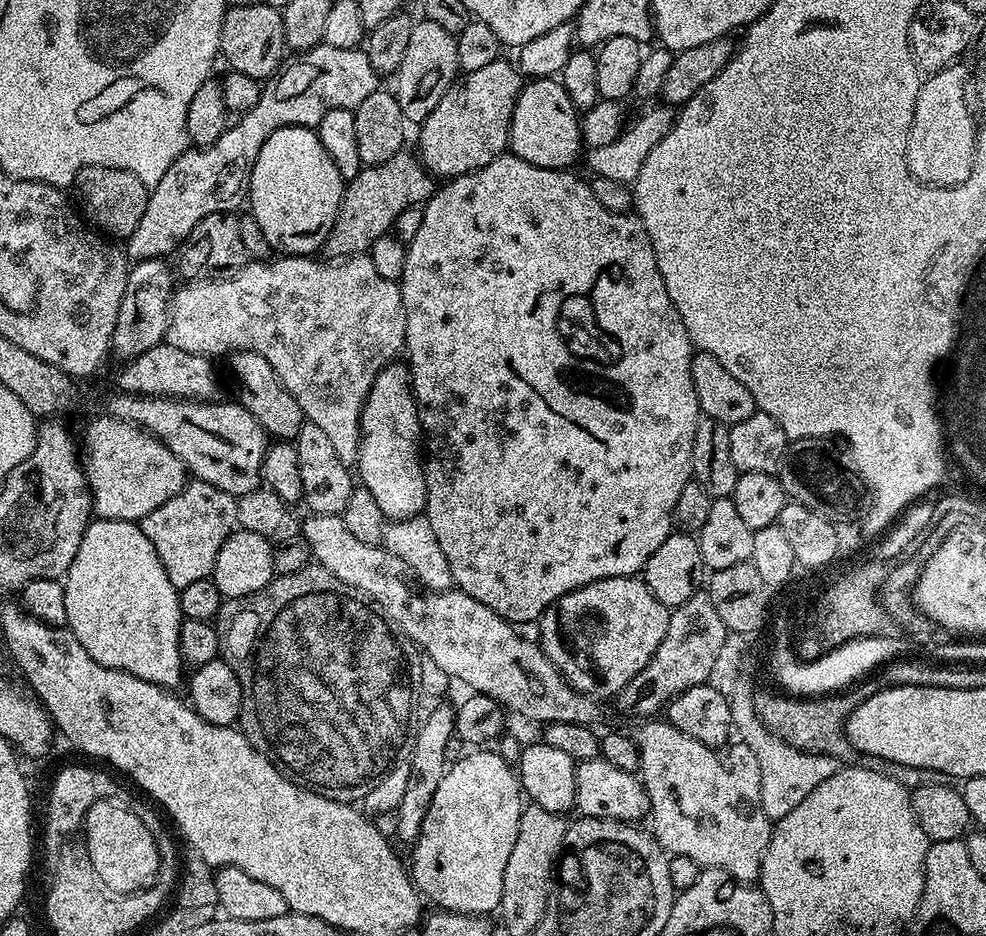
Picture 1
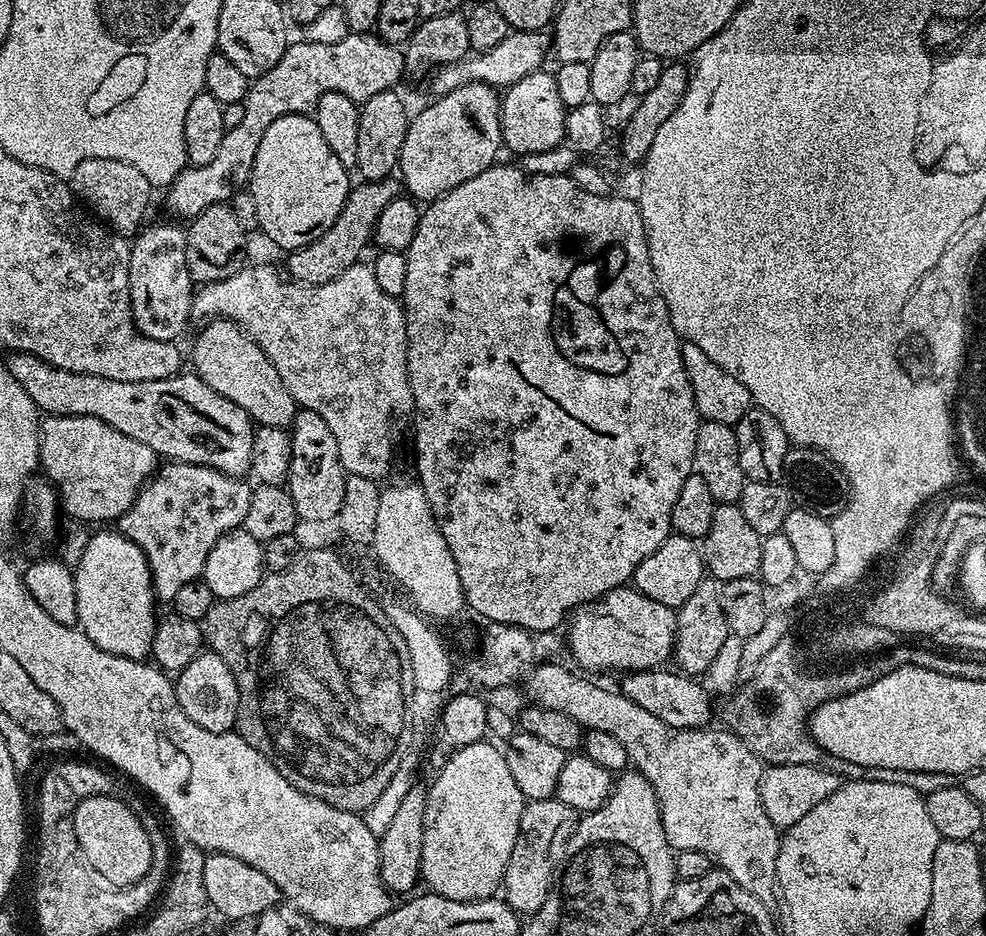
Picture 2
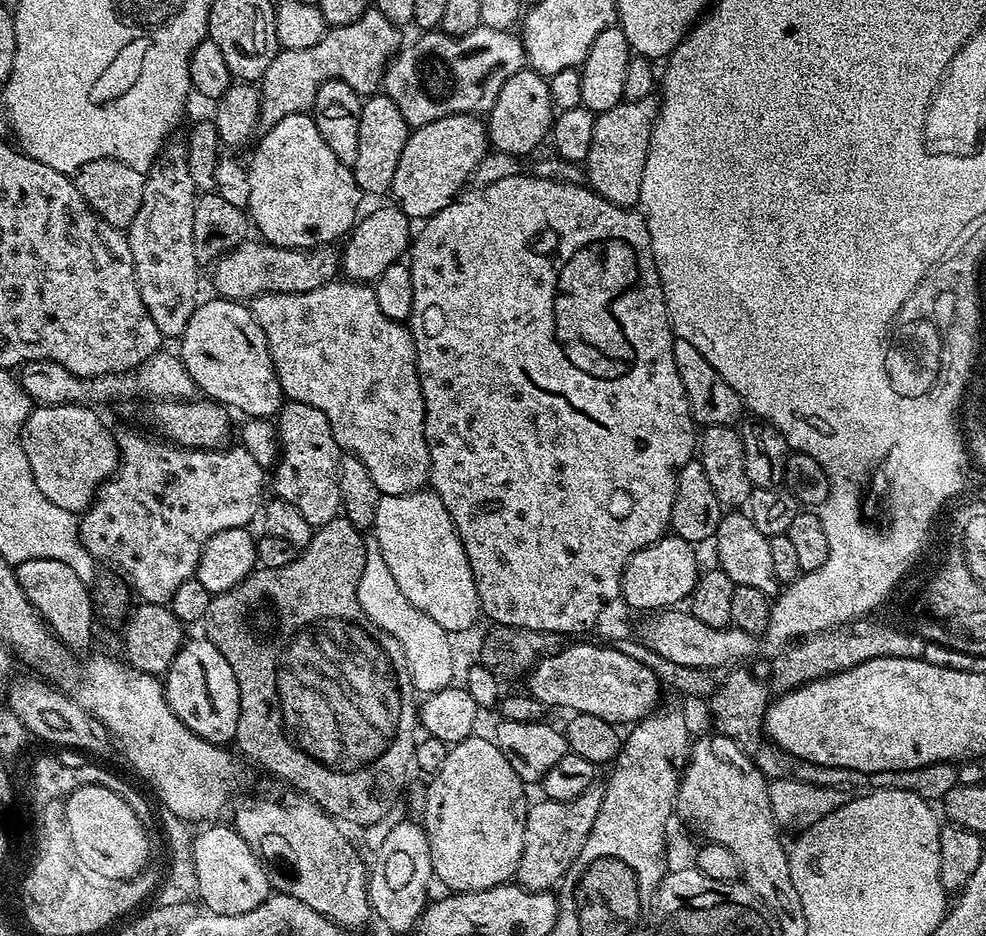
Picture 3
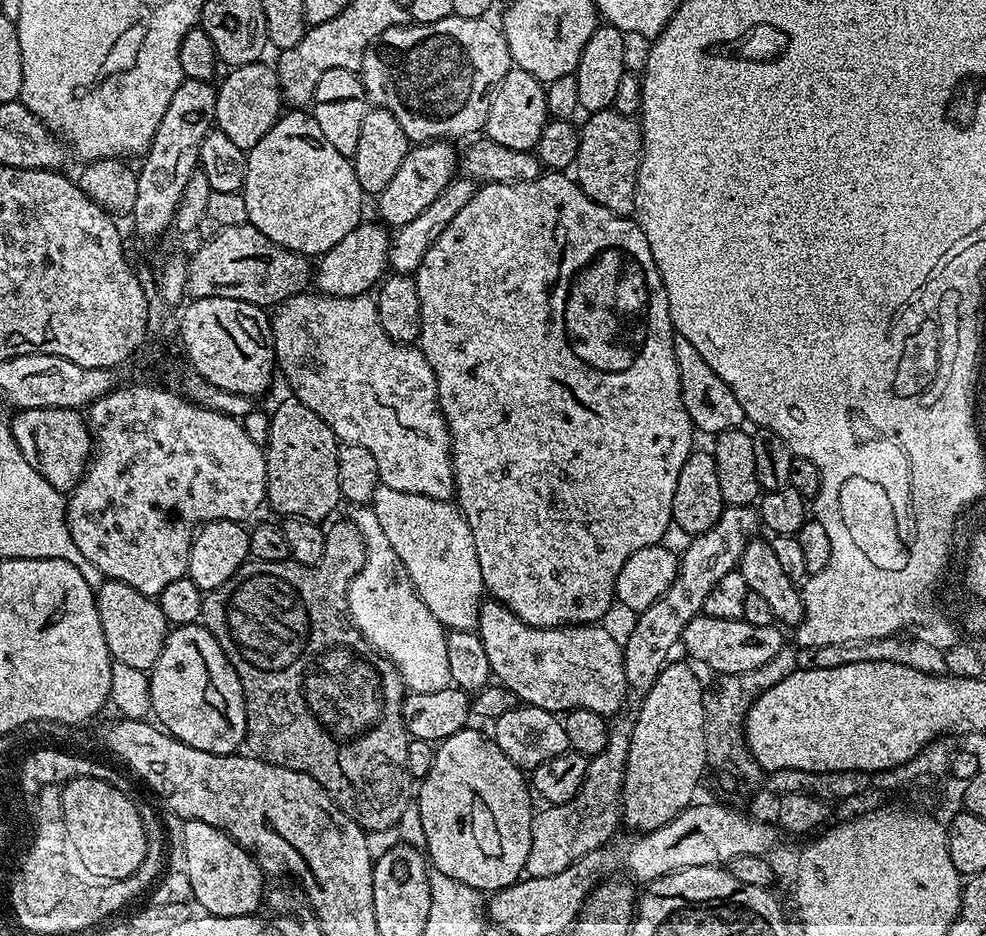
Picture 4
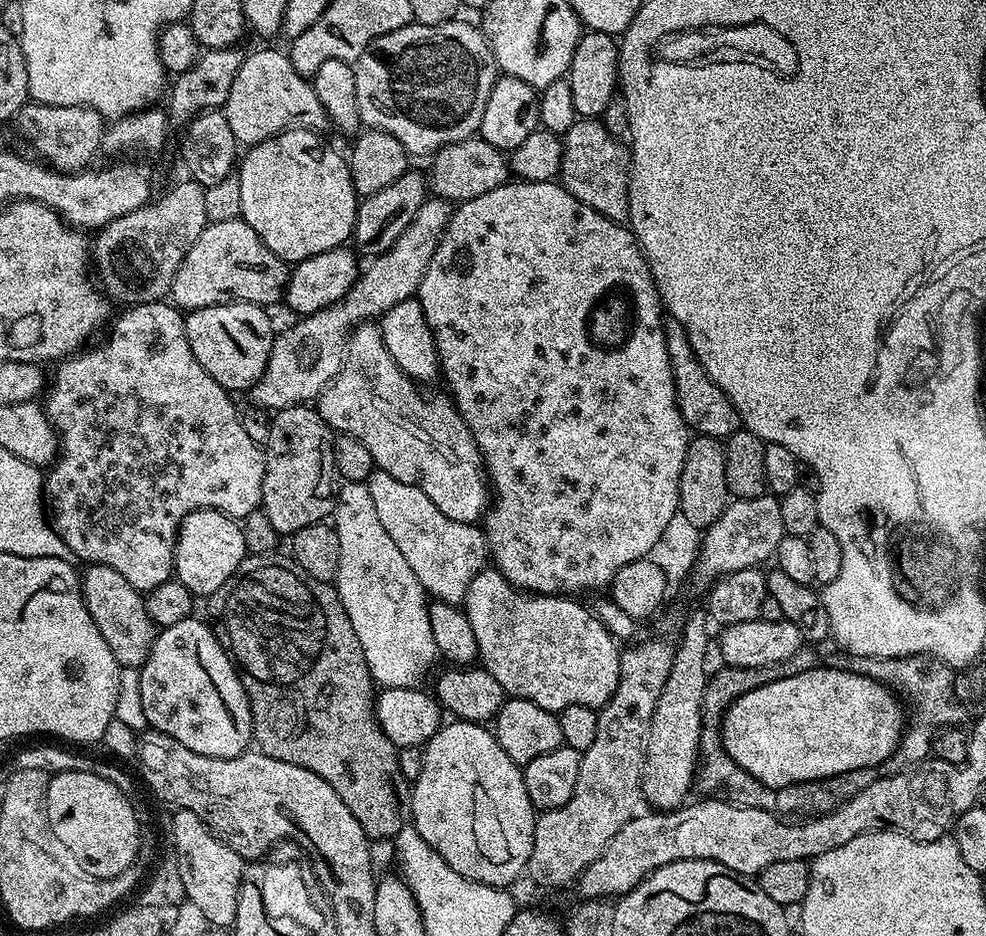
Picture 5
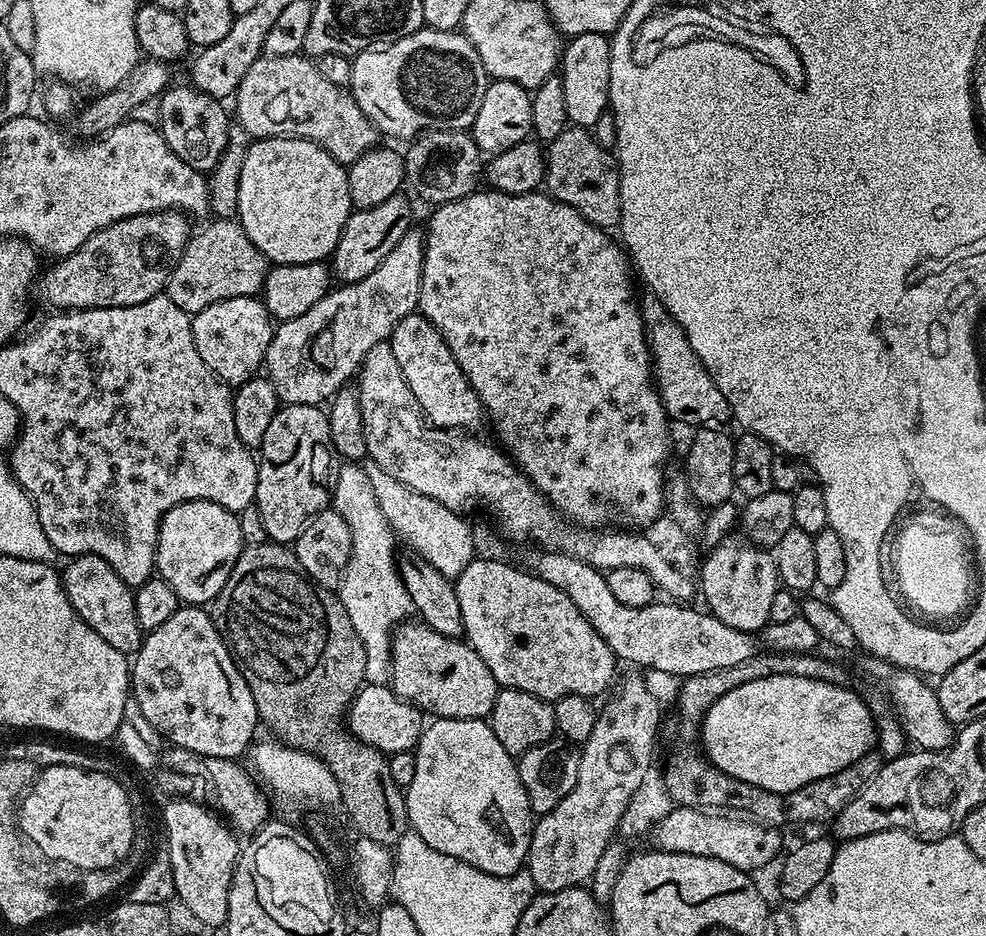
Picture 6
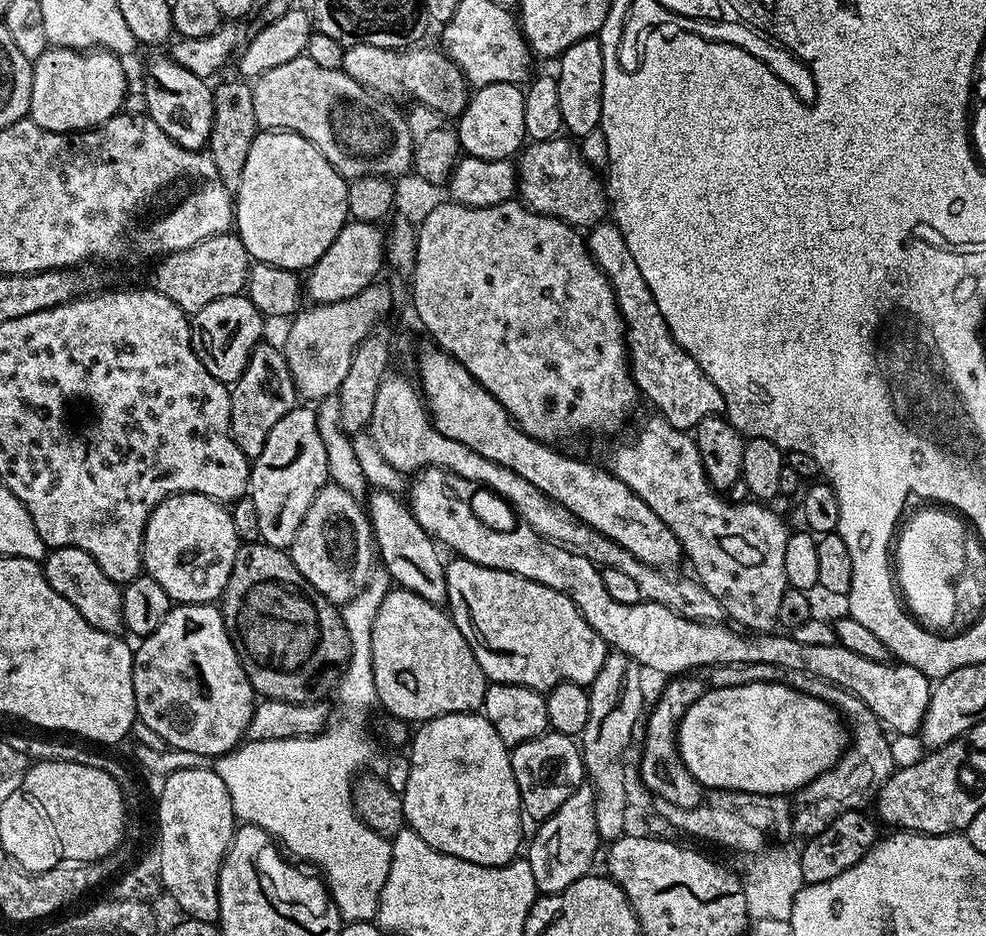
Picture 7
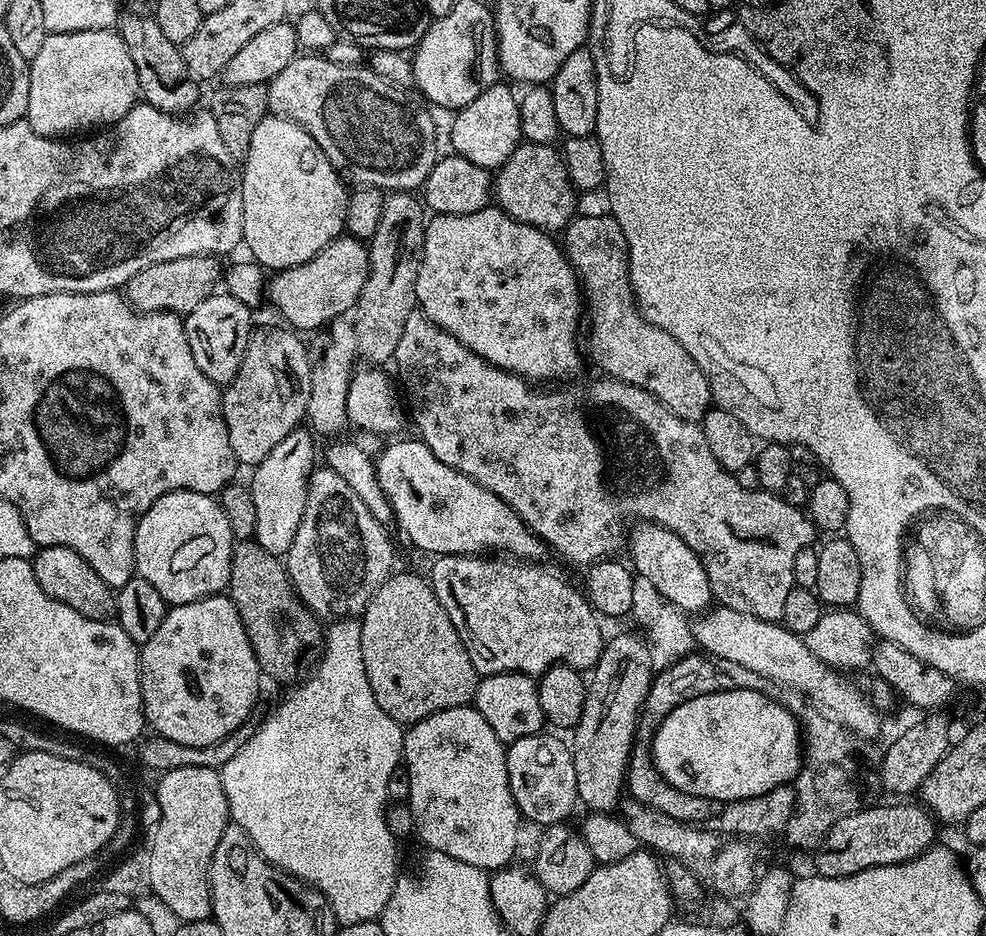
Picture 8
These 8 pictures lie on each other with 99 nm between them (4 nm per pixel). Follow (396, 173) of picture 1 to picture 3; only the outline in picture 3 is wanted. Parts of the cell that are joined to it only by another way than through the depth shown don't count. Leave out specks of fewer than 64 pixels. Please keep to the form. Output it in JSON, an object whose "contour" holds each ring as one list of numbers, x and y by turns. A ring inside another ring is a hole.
{"contour":[[255,239,245,240,233,252,228,252,215,261,213,268,216,269,212,272,212,284,216,287,217,297,243,301,245,298,258,297,263,292,281,292,282,294,309,292,318,290,323,284,337,279,341,271,341,253,331,244,321,244,318,248,293,250]]}

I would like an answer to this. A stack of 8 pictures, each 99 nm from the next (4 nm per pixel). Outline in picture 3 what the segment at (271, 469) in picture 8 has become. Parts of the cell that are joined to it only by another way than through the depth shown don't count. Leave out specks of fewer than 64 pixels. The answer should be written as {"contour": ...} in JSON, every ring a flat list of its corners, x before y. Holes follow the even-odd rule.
{"contour":[[288,400,281,404,275,425,280,438,280,454,274,465,275,495,279,499,290,502,290,506,295,506,302,514,302,518,306,518,306,522,314,526,330,522,341,511,338,478,342,449,334,438,334,430,330,430,330,422,326,422,326,414,322,414,322,410,314,410,314,406,306,402]]}

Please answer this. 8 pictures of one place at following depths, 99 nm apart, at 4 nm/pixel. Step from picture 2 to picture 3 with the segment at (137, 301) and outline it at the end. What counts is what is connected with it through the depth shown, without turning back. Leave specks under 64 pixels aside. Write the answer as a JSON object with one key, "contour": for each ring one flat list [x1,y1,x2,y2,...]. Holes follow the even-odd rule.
{"contour":[[169,142,154,158,148,171,144,173,142,186,142,206,138,206,138,214,134,214,134,222,126,229,130,254,136,271,138,294,142,294,142,306,148,312,148,318,158,326,161,337,178,338,186,330,186,322,190,322,190,314,194,314,200,296,200,272,194,254,194,206,198,189,190,178,187,143]]}

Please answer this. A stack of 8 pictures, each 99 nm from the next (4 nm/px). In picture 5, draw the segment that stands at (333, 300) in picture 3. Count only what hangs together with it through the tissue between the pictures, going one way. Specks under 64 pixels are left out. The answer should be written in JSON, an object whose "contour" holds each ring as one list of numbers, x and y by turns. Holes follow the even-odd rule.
{"contour":[[365,322,354,328,348,337,344,364,330,390,320,393,318,411,333,433,352,436,362,442,362,446,370,450,377,469,422,490,448,518,475,525,490,504,490,481,480,458,480,447,447,395,427,400,416,388,419,387,401,370,398,362,390,358,390,350,386,350,386,342,382,342,379,323]]}

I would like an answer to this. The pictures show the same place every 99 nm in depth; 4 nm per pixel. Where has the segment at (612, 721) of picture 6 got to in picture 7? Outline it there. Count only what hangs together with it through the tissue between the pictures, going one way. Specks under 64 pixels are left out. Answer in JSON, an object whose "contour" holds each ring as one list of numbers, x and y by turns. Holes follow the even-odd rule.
{"contour":[[582,786,577,792,570,794,570,798,566,798,566,802,562,802,562,806,558,806,558,810,550,814,550,818,539,821,537,828,540,829,533,834,532,845,529,846,528,852,526,848,526,859,530,862,530,870,534,870,534,882,541,893,566,890,566,886,578,882,578,878,593,871,592,863,596,860,596,851,599,848,601,851,602,841,595,822,595,794,591,787]]}

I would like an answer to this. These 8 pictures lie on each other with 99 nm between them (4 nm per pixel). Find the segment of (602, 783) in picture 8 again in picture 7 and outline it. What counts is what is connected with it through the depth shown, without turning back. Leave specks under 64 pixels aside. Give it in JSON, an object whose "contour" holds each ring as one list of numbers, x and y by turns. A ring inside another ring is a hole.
{"contour":[[611,651,594,682,589,685,590,715,580,735,585,777,595,794,595,822,603,843,609,844,624,835,626,793,624,756,634,730,638,728,645,706,644,670,636,660,621,652]]}

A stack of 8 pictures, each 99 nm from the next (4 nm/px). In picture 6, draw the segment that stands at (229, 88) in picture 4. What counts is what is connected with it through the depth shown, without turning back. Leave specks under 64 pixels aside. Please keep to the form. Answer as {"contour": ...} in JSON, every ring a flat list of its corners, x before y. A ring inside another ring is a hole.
{"contour":[[304,54,261,55,236,87,235,100,235,123,257,140,296,136,320,144,326,154,345,166,352,165,378,144,376,127,366,114,362,114,351,91,322,78,319,67]]}

